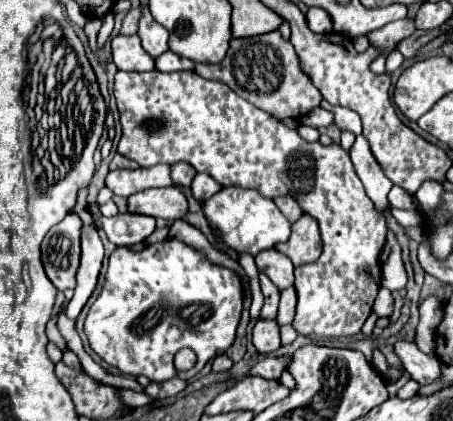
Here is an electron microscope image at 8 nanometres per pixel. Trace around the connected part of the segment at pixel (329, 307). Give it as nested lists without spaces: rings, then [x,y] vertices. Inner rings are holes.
[[[193,70],[181,72],[117,72],[115,98],[121,114],[123,136],[119,140],[119,154],[133,158],[139,166],[177,164],[187,162],[197,172],[205,172],[221,186],[251,188],[265,198],[291,196],[299,202],[301,210],[319,222],[323,238],[323,254],[317,262],[295,268],[297,312],[293,328],[301,336],[355,336],[373,312],[373,302],[381,284],[381,252],[385,246],[387,224],[385,218],[373,208],[371,198],[363,190],[363,182],[355,174],[349,152],[339,144],[323,146],[319,142],[305,142],[297,130],[283,126],[271,114],[255,108],[247,100],[239,98],[223,82],[211,82],[195,74]],[[155,118],[163,122],[157,134],[147,134],[143,122]]]

